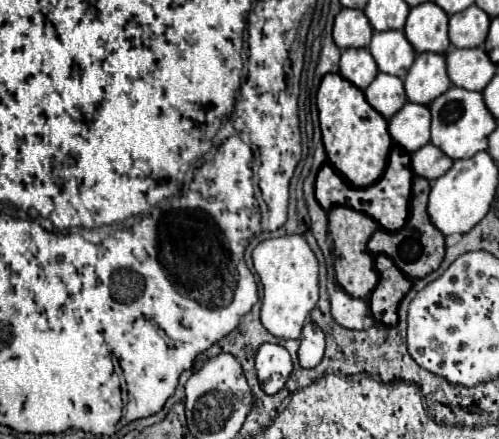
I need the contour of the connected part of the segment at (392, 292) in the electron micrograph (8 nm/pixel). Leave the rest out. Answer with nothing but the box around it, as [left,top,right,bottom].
[371,255,413,325]

